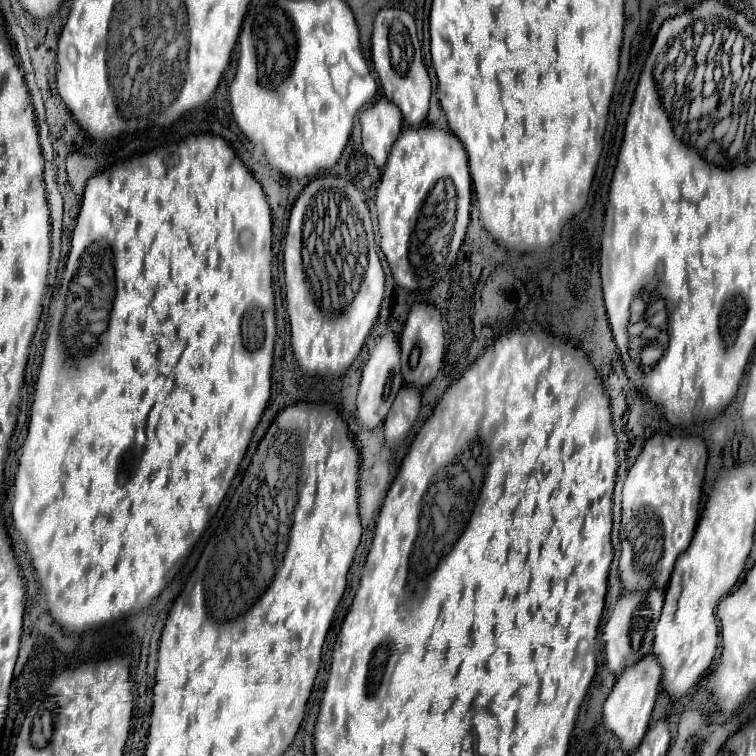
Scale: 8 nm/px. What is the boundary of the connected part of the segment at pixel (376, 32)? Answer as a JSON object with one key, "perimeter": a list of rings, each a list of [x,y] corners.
{"perimeter":[[[381,9],[379,15],[375,17],[375,29],[373,29],[373,39],[371,39],[371,45],[373,45],[373,63],[375,63],[375,71],[381,79],[381,85],[383,85],[383,95],[393,101],[401,113],[403,113],[403,119],[405,123],[409,123],[411,127],[421,127],[427,119],[427,111],[429,111],[429,101],[431,101],[431,79],[429,79],[429,73],[427,73],[427,67],[425,67],[425,61],[417,61],[413,57],[413,65],[411,69],[407,71],[407,75],[397,75],[393,65],[391,65],[391,49],[389,49],[389,31],[391,31],[391,25],[393,21],[401,21],[409,33],[417,33],[415,27],[413,27],[413,17],[403,11],[403,9]]]}

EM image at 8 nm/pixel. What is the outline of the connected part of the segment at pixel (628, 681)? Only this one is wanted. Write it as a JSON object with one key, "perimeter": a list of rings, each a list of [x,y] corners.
{"perimeter":[[[649,653],[639,663],[629,665],[621,673],[611,695],[607,697],[603,705],[603,723],[607,725],[607,729],[611,729],[617,735],[617,739],[621,741],[621,749],[627,753],[633,753],[633,749],[637,749],[637,745],[641,743],[641,737],[649,729],[649,719],[659,693],[659,683],[661,683],[661,665],[657,663],[657,657]]]}

